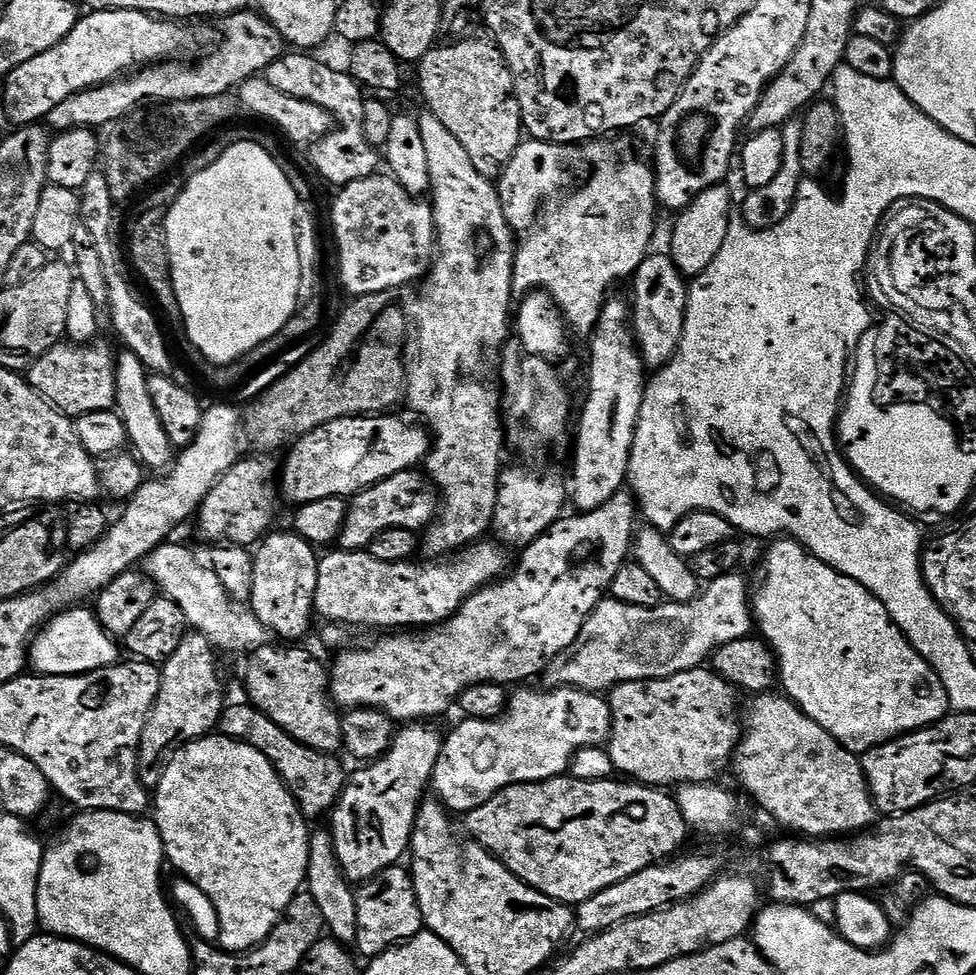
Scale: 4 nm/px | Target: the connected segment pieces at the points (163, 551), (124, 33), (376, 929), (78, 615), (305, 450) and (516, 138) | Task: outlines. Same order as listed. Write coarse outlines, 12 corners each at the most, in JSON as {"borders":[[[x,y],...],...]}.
{"borders":[[[165,542],[147,579],[213,649],[247,654],[270,633],[190,549]],[[89,11],[7,73],[12,126],[192,48],[183,23]],[[404,866],[356,892],[355,951],[380,956],[425,931]],[[73,606],[33,635],[41,676],[83,676],[117,663],[119,643],[91,607]],[[392,415],[343,416],[287,449],[292,506],[351,498],[428,455]],[[491,39],[421,58],[427,111],[474,170],[499,177],[522,142]]]}

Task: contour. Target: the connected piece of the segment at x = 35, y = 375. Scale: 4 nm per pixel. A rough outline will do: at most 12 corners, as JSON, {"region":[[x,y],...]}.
{"region":[[57,344],[28,384],[69,418],[114,404],[114,352]]}

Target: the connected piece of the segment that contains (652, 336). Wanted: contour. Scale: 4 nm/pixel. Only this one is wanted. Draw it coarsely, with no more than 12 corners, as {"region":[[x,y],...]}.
{"region":[[671,255],[631,277],[641,360],[663,368],[684,333],[688,284]]}

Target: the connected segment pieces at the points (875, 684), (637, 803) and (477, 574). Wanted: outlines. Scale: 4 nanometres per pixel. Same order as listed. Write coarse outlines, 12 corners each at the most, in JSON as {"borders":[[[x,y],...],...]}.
{"borders":[[[776,538],[750,592],[778,684],[849,752],[949,715],[866,586]],[[512,784],[467,835],[559,904],[675,857],[667,791]],[[505,549],[391,564],[321,555],[315,615],[338,625],[441,624],[505,575]]]}

